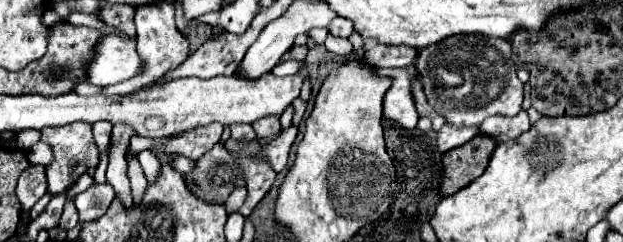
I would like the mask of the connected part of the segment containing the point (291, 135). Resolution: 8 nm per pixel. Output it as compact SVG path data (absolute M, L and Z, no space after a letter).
M292 125L288 129L284 129L274 141L270 141L268 145L264 145L262 149L262 157L264 161L268 161L268 165L280 173L286 165L288 165L288 155L290 155L290 147L296 141L296 133L298 129Z

